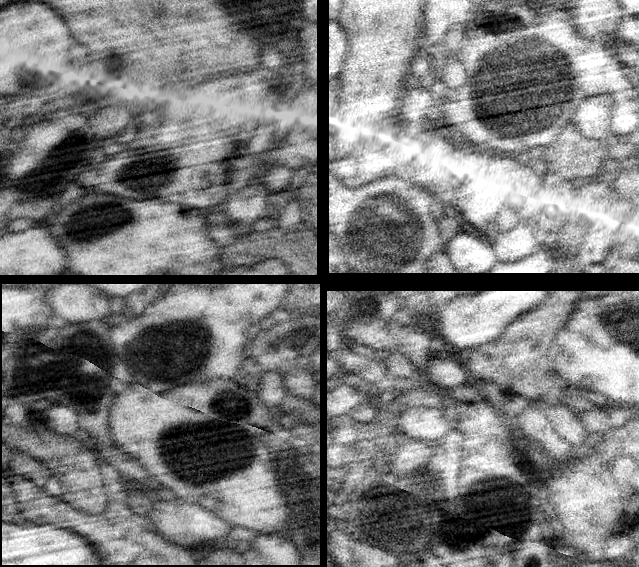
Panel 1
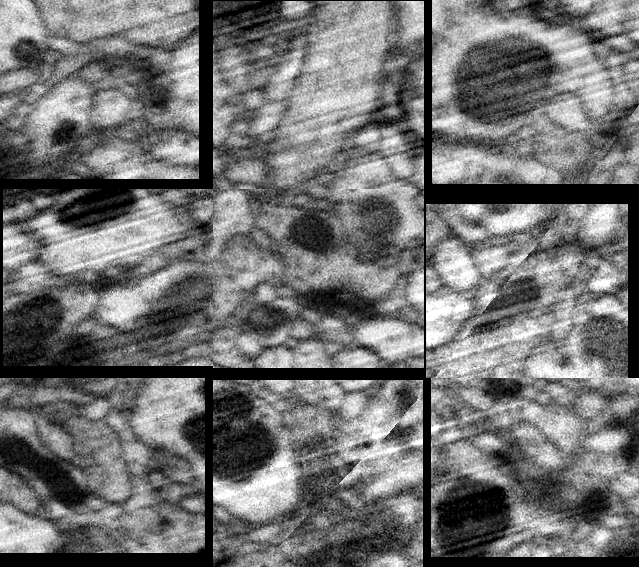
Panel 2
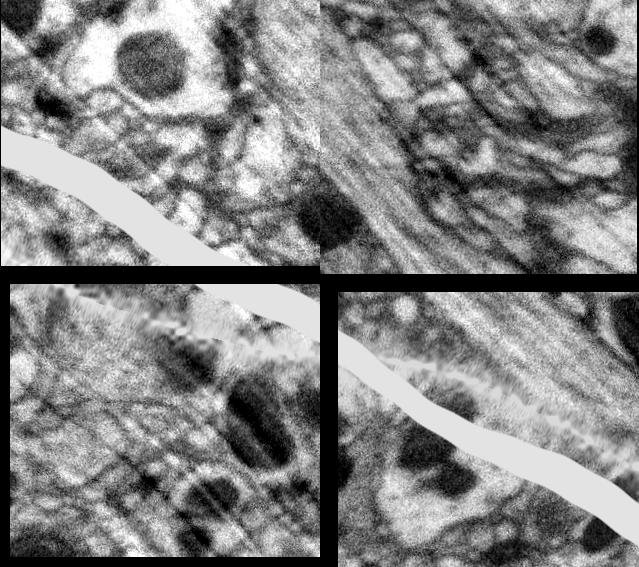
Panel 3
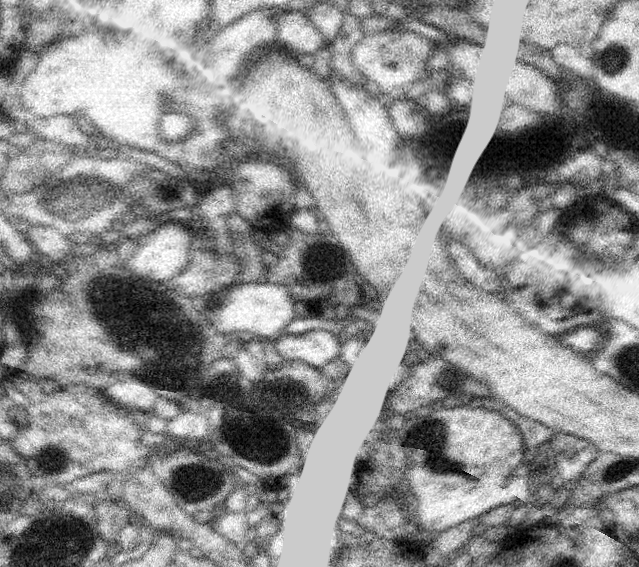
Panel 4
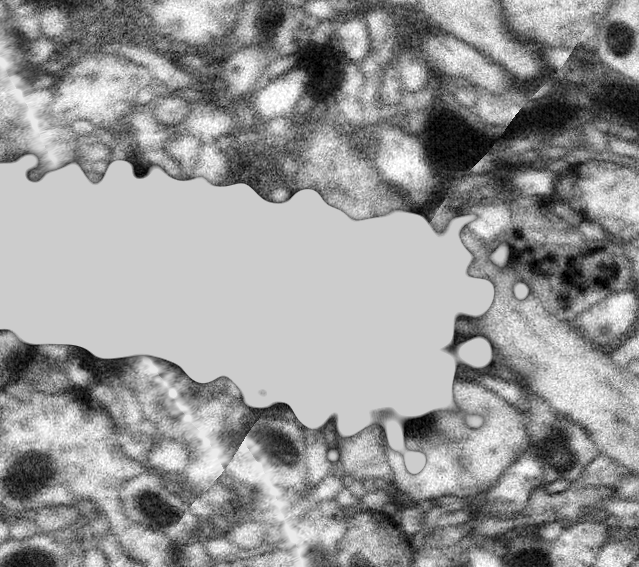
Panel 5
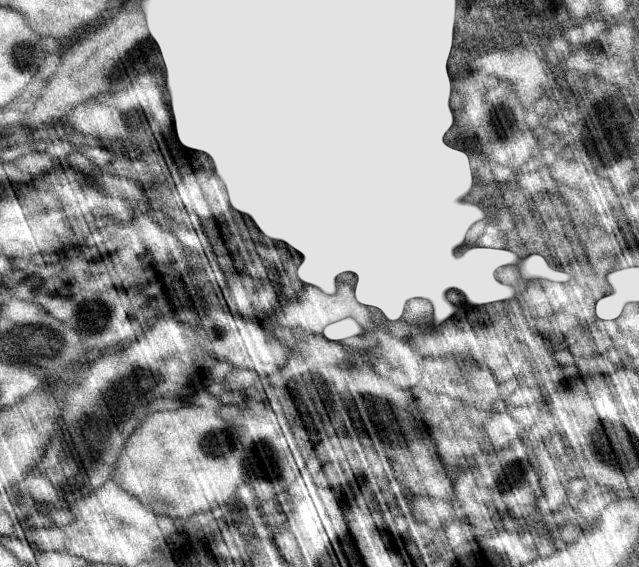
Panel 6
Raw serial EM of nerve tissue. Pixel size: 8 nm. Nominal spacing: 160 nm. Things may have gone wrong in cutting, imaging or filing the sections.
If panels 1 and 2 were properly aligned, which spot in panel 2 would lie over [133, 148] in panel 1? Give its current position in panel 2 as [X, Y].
[126, 133]

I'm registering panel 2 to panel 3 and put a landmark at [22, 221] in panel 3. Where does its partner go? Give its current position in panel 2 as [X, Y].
[580, 255]

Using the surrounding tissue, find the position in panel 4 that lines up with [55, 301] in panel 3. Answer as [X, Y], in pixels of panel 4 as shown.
[10, 282]

